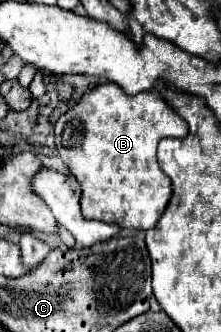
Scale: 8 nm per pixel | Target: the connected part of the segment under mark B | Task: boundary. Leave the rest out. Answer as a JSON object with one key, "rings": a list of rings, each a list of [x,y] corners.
{"rings":[[[104,82],[82,96],[78,104],[74,104],[66,114],[60,116],[56,122],[56,148],[70,168],[72,176],[82,186],[82,216],[86,220],[100,220],[110,224],[122,224],[122,228],[136,228],[136,230],[150,230],[154,228],[156,220],[162,216],[170,196],[172,186],[170,178],[160,172],[156,162],[156,146],[162,138],[168,136],[186,136],[188,124],[182,116],[170,110],[170,106],[152,90],[138,92],[128,96],[118,88],[114,82]]]}

